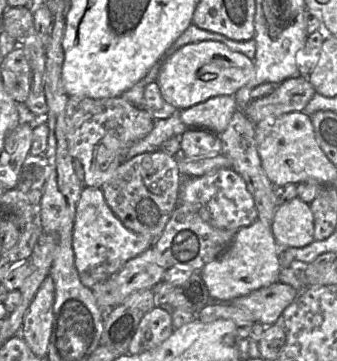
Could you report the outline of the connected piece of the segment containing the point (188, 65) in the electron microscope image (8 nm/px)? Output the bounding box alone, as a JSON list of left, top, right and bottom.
[156,41,254,110]

